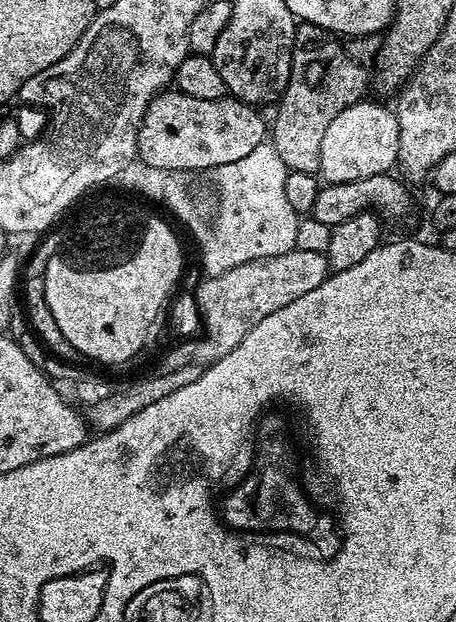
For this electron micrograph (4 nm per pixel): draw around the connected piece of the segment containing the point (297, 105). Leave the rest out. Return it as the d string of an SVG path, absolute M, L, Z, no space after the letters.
M298 24L289 82L276 106L277 118L271 121L271 144L290 172L318 172L323 134L339 111L366 96L365 88L369 81L371 85L371 70L381 42L382 38L376 33L366 37L343 37L318 25Z

